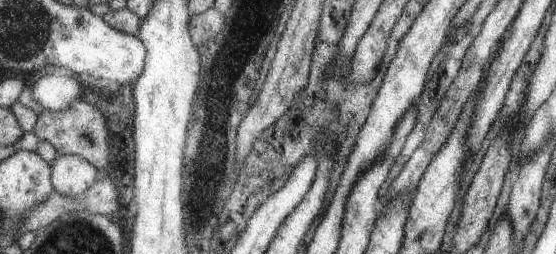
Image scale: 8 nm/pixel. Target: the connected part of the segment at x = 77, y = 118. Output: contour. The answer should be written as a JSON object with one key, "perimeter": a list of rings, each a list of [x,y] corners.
{"perimeter":[[[77,99],[75,102],[71,102],[71,106],[65,110],[53,112],[53,110],[45,108],[38,115],[33,132],[40,140],[51,142],[59,155],[77,155],[87,162],[93,163],[98,171],[108,169],[109,154],[111,154],[109,126],[107,126],[107,118],[105,118],[103,110],[93,104],[87,104],[87,102]]]}

